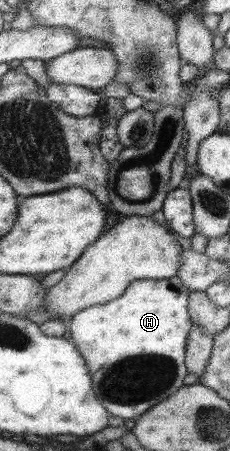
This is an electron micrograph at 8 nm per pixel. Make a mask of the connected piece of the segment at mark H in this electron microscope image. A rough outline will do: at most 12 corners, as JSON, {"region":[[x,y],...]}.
{"region":[[130,282],[70,319],[111,417],[184,386],[189,290]]}

